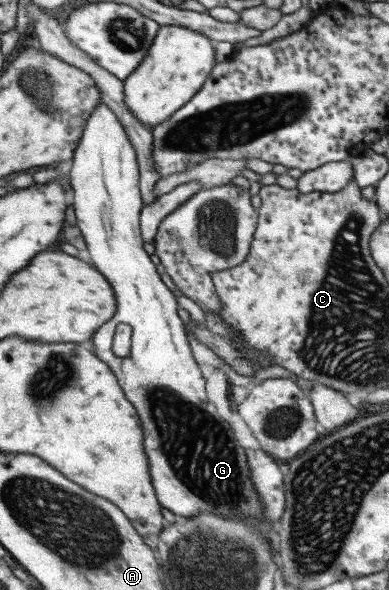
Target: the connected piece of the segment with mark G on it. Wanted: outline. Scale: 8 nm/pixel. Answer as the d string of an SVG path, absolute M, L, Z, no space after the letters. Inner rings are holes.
M103 102L88 118L79 144L79 149L74 151L71 168L71 202L77 225L86 238L91 260L111 285L117 301L115 315L93 337L95 354L115 374L124 397L136 410L140 422L144 421L144 449L148 449L147 462L152 465L152 485L156 485L156 497L160 497L160 505L176 517L192 517L200 511L208 511L224 519L256 519L260 517L262 509L250 483L245 449L236 441L230 424L218 415L215 405L209 401L204 378L190 354L184 325L176 314L178 305L175 297L158 277L153 256L142 250L139 216L144 201L139 189L136 153L116 115ZM121 323L132 328L126 357L118 357L110 350L114 327Z

